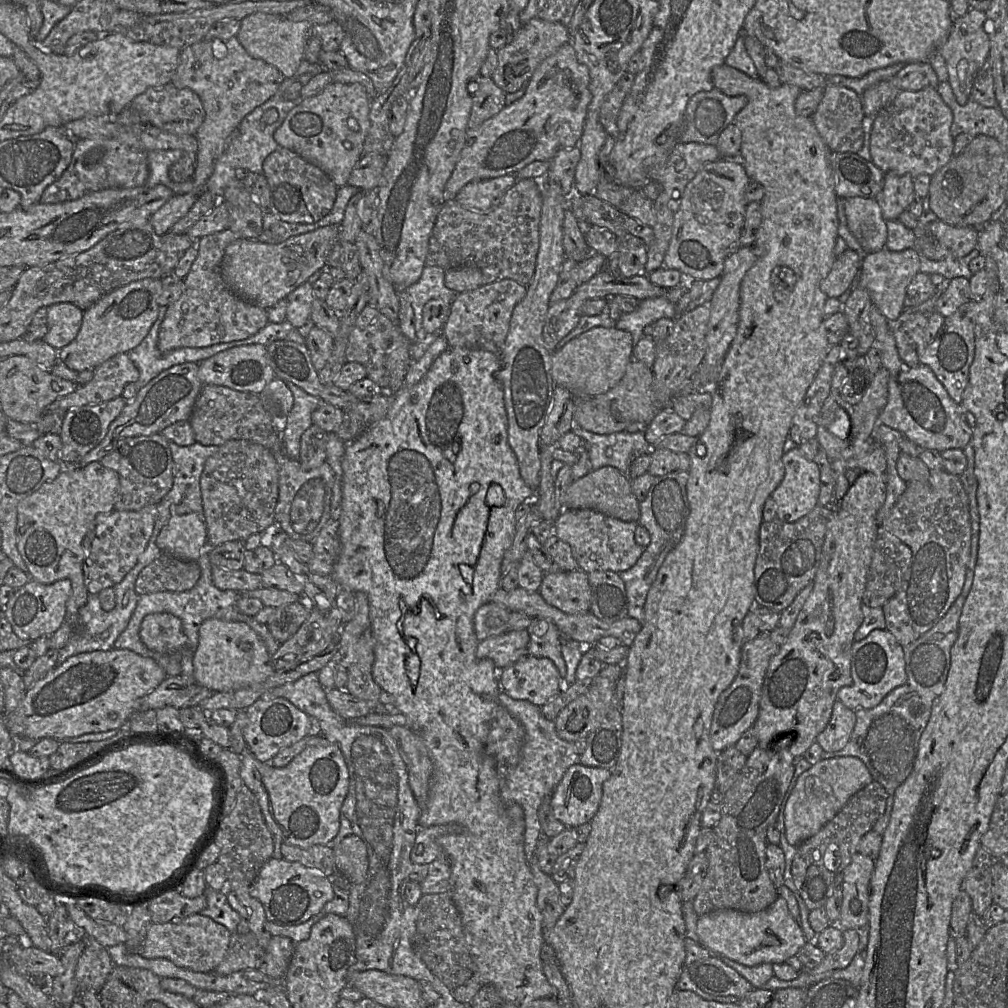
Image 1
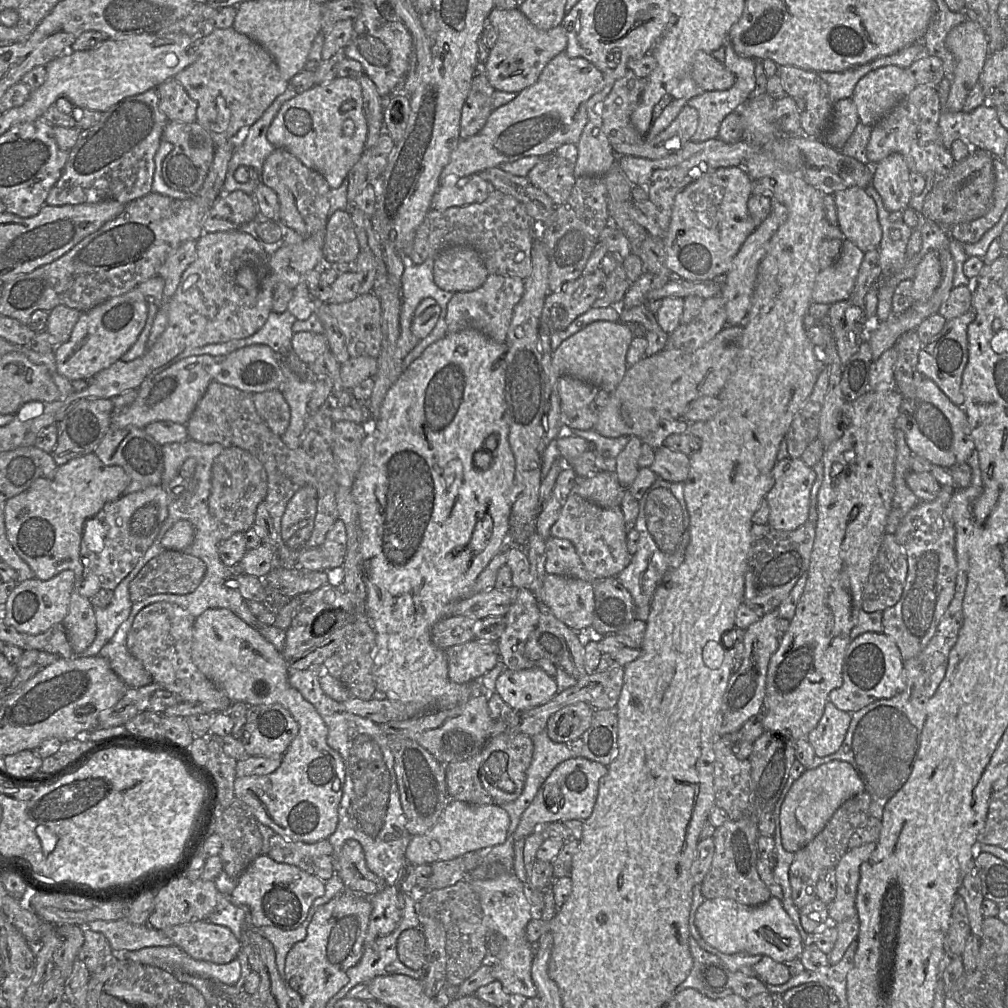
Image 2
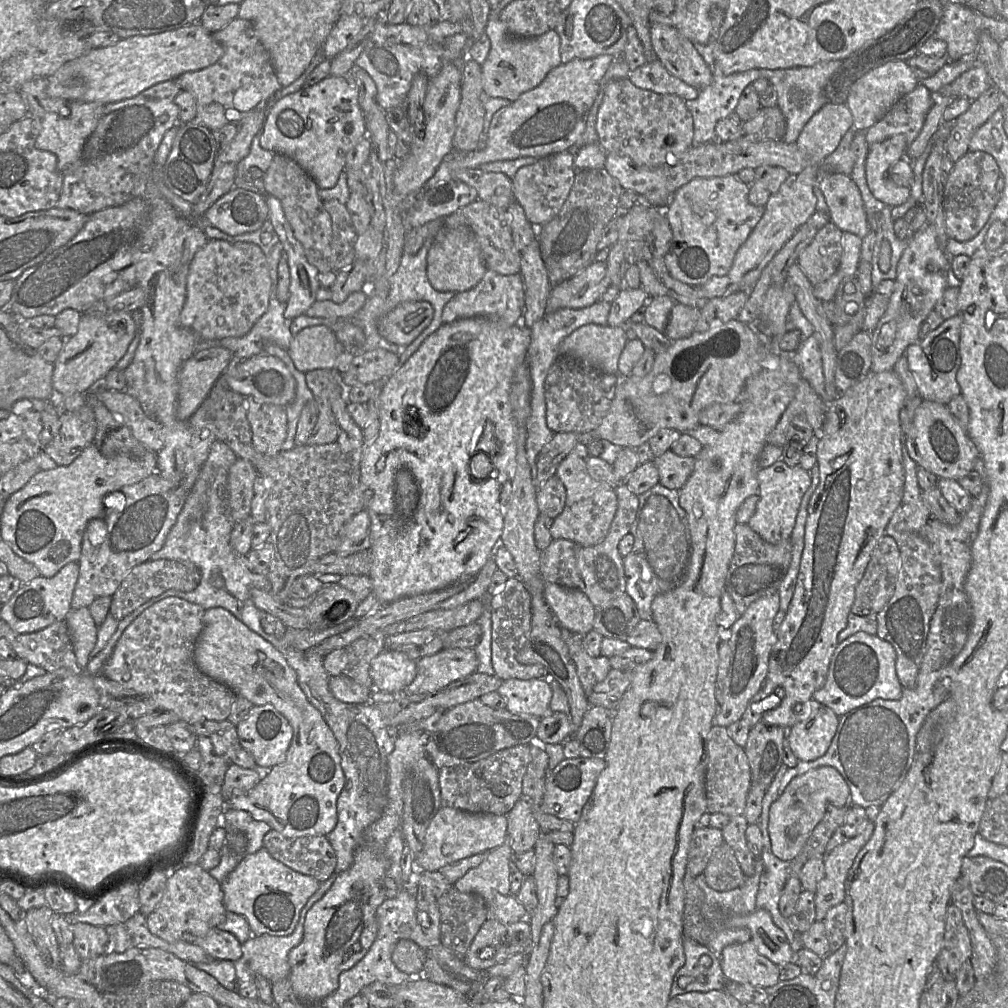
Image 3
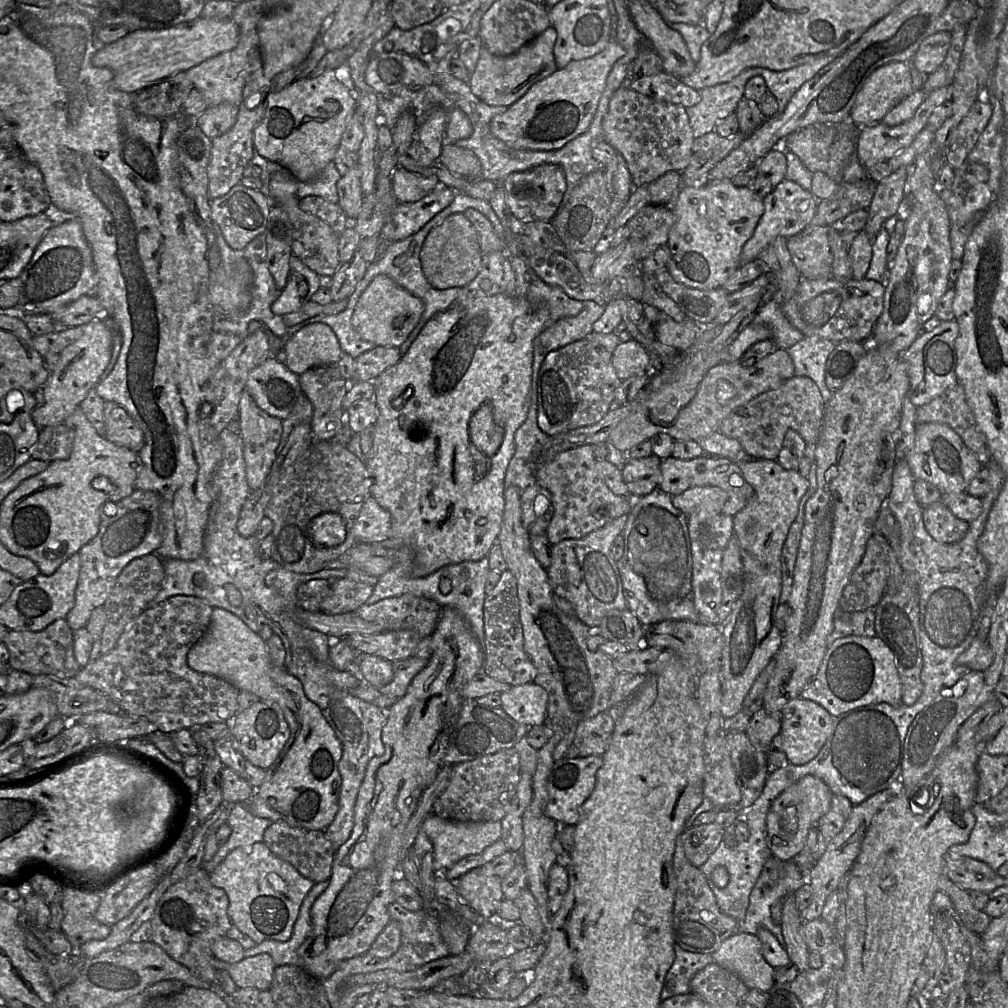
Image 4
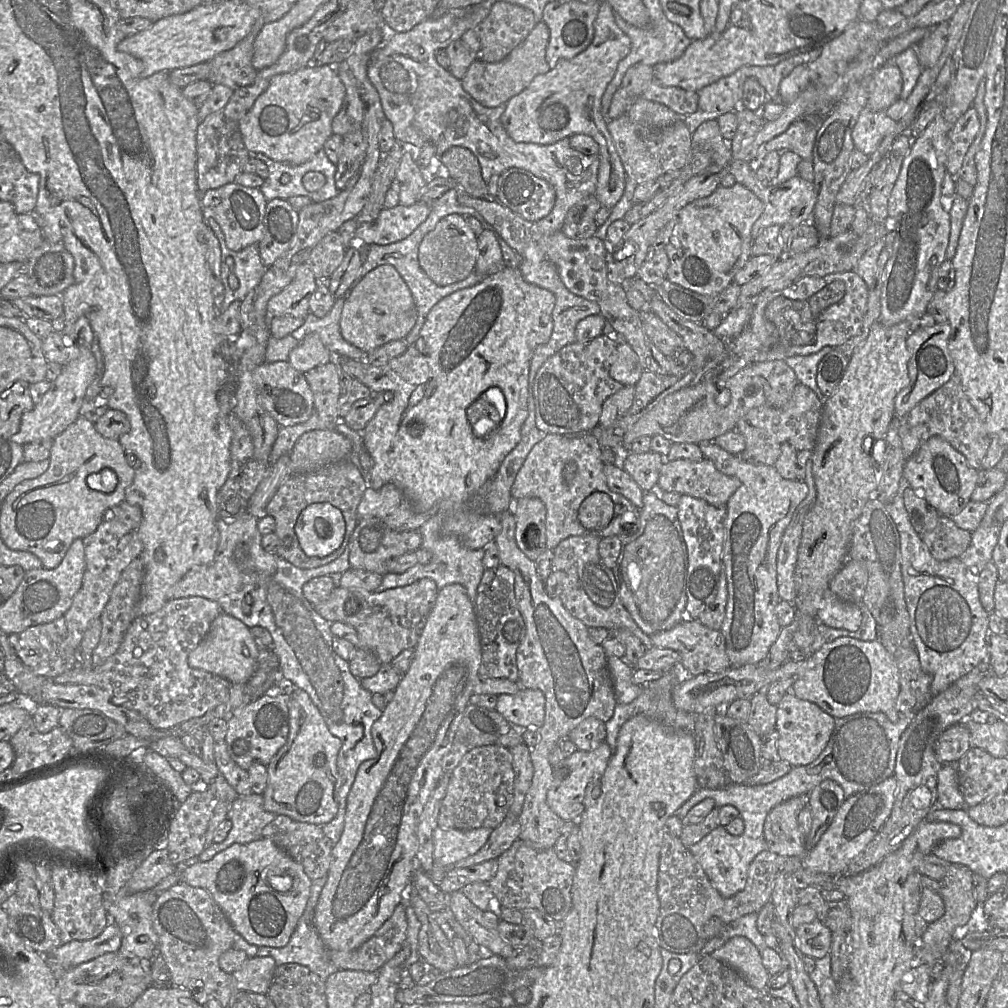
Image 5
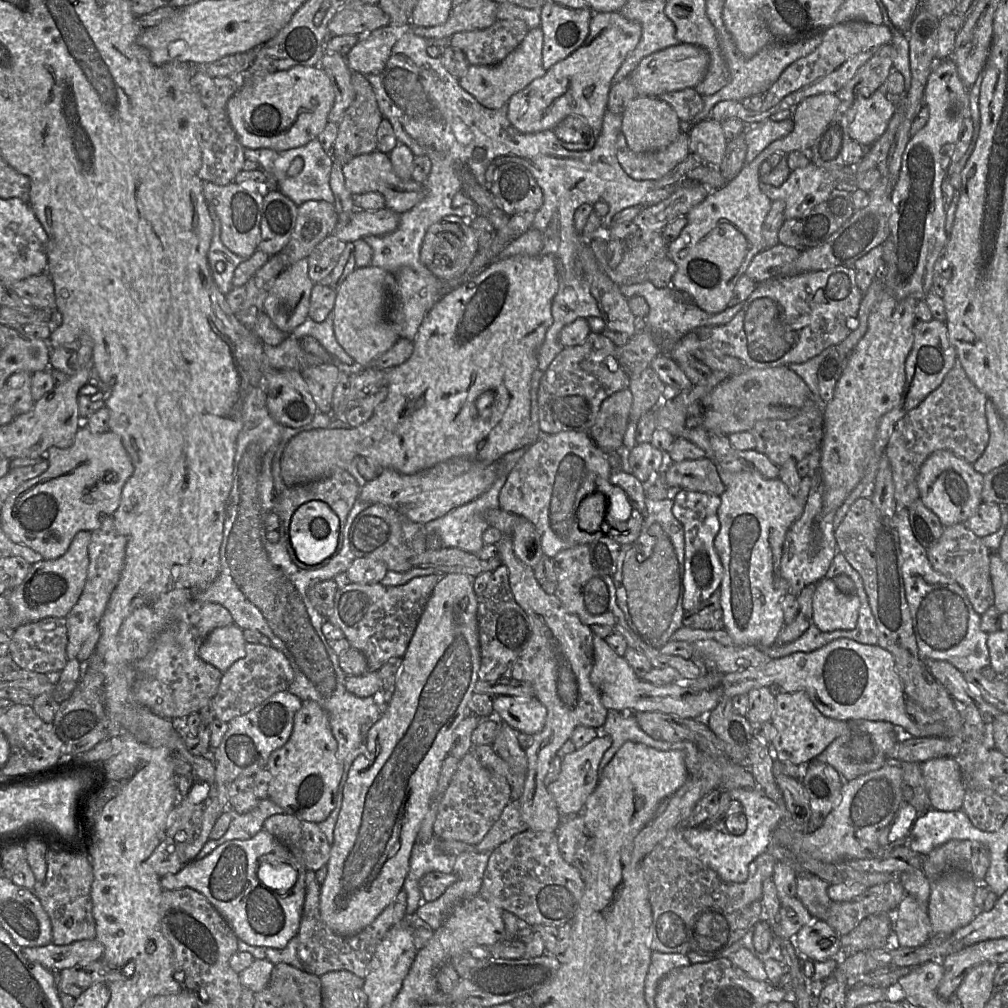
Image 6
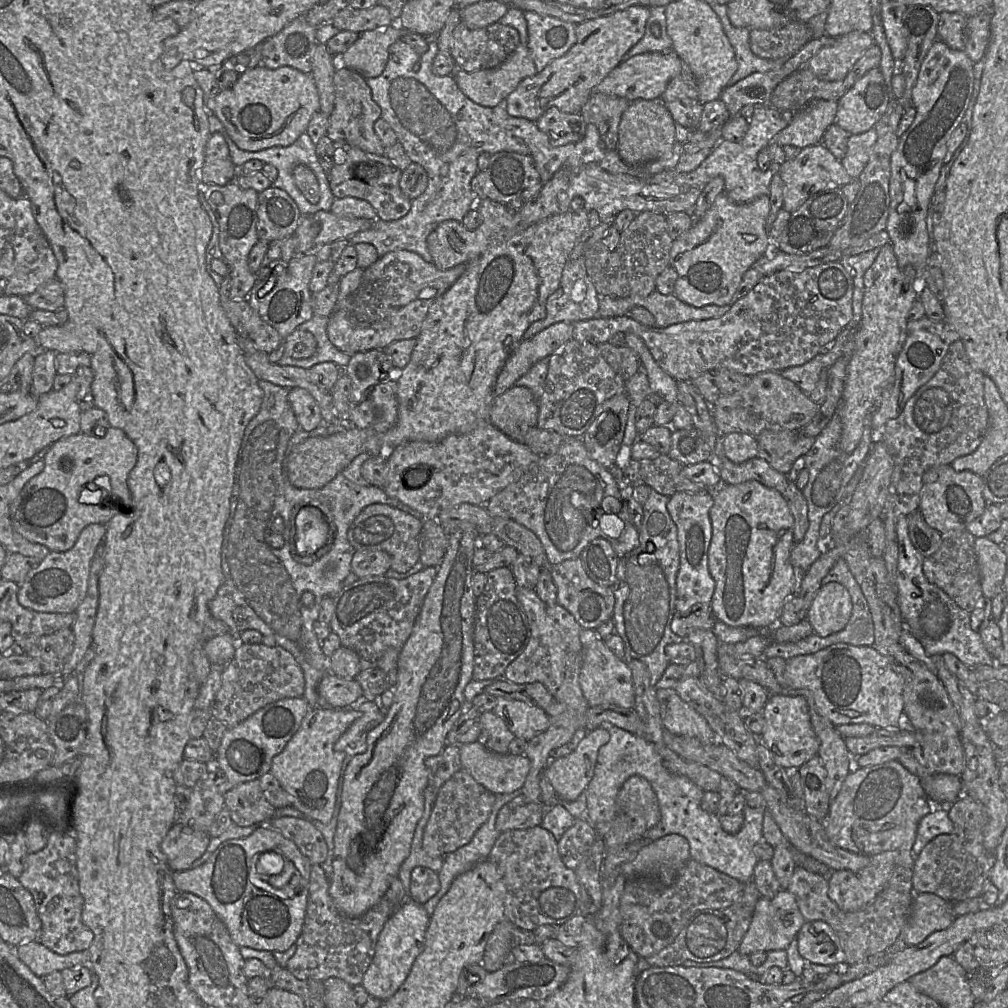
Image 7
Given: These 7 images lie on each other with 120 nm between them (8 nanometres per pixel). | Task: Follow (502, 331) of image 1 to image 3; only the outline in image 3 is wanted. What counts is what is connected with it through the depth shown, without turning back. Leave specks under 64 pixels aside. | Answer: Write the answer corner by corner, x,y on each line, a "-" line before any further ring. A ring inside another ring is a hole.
487,269
481,281
467,291
458,292
444,306
442,322
452,323
459,319
485,317
506,325
521,323
524,310
524,285
520,274
501,275

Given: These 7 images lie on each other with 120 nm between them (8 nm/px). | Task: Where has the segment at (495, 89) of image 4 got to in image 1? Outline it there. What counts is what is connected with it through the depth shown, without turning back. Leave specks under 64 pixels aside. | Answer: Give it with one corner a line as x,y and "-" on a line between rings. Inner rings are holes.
534,17
523,24
504,46
497,49
498,62
491,79
505,93
516,92
528,83
538,65
545,58
567,42
571,42
571,34
565,24
561,21
549,22

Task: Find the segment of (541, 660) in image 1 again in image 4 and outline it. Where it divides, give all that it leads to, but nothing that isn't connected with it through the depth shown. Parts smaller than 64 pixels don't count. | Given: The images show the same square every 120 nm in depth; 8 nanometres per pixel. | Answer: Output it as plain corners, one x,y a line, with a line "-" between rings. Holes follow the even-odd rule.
535,683
513,686
509,691
500,693
501,708
515,721
528,727
547,724
548,692

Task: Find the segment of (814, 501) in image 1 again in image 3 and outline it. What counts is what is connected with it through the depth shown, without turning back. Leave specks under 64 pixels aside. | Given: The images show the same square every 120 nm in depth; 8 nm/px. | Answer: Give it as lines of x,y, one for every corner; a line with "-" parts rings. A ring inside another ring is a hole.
778,460
769,467
760,468
757,479
759,501
755,513
747,525
771,544
778,544
783,540
790,539
802,497
811,485
810,471
804,470
800,465
790,467
784,461

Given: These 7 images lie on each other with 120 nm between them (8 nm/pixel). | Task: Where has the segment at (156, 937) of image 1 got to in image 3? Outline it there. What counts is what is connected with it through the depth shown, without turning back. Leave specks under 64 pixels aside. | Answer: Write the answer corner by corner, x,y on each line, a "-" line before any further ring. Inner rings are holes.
217,927
204,936
186,936
183,940
200,946
215,960
236,962
242,956
239,940
233,934

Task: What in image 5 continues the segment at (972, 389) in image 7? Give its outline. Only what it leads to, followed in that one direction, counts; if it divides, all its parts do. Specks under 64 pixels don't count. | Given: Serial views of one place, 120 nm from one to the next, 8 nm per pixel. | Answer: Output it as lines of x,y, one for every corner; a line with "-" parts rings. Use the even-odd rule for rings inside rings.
954,373
947,383
900,419
898,434
903,454
907,460
917,452
925,441
933,436
939,436
960,452
968,464
977,471
981,470
982,461
991,443
984,424
963,391
961,379
957,373

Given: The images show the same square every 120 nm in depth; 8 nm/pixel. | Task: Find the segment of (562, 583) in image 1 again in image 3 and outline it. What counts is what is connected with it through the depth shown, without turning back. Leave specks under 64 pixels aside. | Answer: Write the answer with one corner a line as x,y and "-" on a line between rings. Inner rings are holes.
546,583
544,595
562,629
579,635
593,629
596,608
582,591

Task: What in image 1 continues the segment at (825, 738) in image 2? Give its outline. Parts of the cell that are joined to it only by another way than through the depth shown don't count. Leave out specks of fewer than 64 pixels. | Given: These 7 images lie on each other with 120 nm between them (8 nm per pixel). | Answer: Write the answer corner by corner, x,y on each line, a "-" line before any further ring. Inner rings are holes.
841,701
833,704
831,718
825,729
816,737
825,752
838,752
848,743
856,723
855,710
847,708

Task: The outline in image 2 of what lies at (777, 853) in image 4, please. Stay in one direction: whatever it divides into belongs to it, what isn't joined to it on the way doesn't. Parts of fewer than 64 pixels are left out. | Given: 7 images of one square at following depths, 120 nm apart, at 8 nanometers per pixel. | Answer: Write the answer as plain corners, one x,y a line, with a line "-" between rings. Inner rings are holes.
833,760
817,768
805,770
793,783
780,808
779,824
783,848
796,853
807,845
824,829
844,802
864,789
864,783
856,770
845,761

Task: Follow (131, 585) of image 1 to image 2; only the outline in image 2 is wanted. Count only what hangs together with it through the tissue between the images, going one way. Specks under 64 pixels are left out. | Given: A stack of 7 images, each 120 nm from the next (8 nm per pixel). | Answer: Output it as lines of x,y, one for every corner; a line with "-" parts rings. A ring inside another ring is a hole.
134,569
113,590
114,595
106,608
94,608
96,619
96,637
92,644
81,654
76,656
91,657
99,654
116,633
118,627
128,618
132,601
129,597
129,584
140,570

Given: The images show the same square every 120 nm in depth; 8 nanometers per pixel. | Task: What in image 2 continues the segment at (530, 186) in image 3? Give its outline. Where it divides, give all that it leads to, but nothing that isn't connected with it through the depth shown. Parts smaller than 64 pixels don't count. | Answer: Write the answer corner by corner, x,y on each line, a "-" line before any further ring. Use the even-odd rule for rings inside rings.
563,144
553,152
538,157
539,162
529,171
527,178
559,207
569,198
576,181
577,146

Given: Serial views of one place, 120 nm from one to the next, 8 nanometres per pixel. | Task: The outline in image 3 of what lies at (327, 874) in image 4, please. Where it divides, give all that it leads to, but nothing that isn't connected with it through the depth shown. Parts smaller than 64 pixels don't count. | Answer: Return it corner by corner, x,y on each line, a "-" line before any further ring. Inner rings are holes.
271,829
263,838
263,847
279,862
292,870
325,882
335,872
336,854
326,836
303,836
288,838

